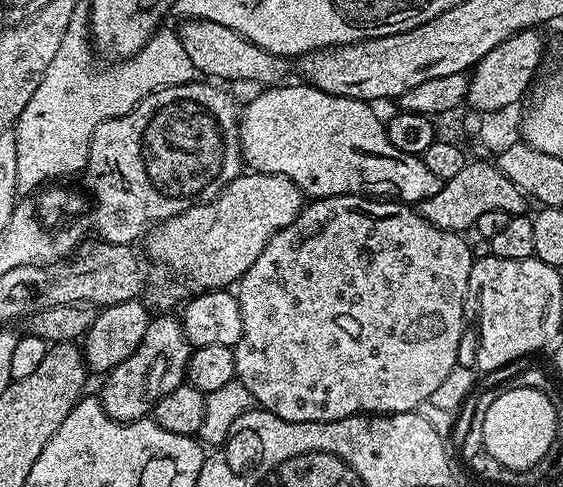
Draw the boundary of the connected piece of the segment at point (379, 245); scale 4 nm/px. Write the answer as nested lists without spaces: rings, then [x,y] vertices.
[[[324,196],[311,199],[303,207],[302,213],[286,228],[281,228],[268,242],[268,246],[264,246],[264,250],[260,250],[260,258],[256,258],[256,262],[252,262],[252,266],[244,273],[242,279],[236,285],[242,333],[233,347],[235,377],[245,386],[248,394],[252,394],[257,407],[265,408],[266,411],[276,414],[288,422],[320,422],[323,424],[329,420],[339,420],[340,418],[348,418],[359,414],[389,414],[392,412],[415,411],[421,404],[429,401],[432,390],[436,390],[440,386],[440,382],[444,382],[444,378],[448,378],[448,374],[452,374],[452,370],[459,367],[460,364],[458,351],[462,348],[462,315],[466,312],[466,296],[468,300],[468,293],[470,292],[470,271],[476,259],[475,253],[470,253],[470,248],[466,245],[466,238],[465,235],[457,232],[440,230],[436,226],[432,226],[432,222],[424,219],[411,205],[403,204],[397,200],[371,198],[369,196]]]

